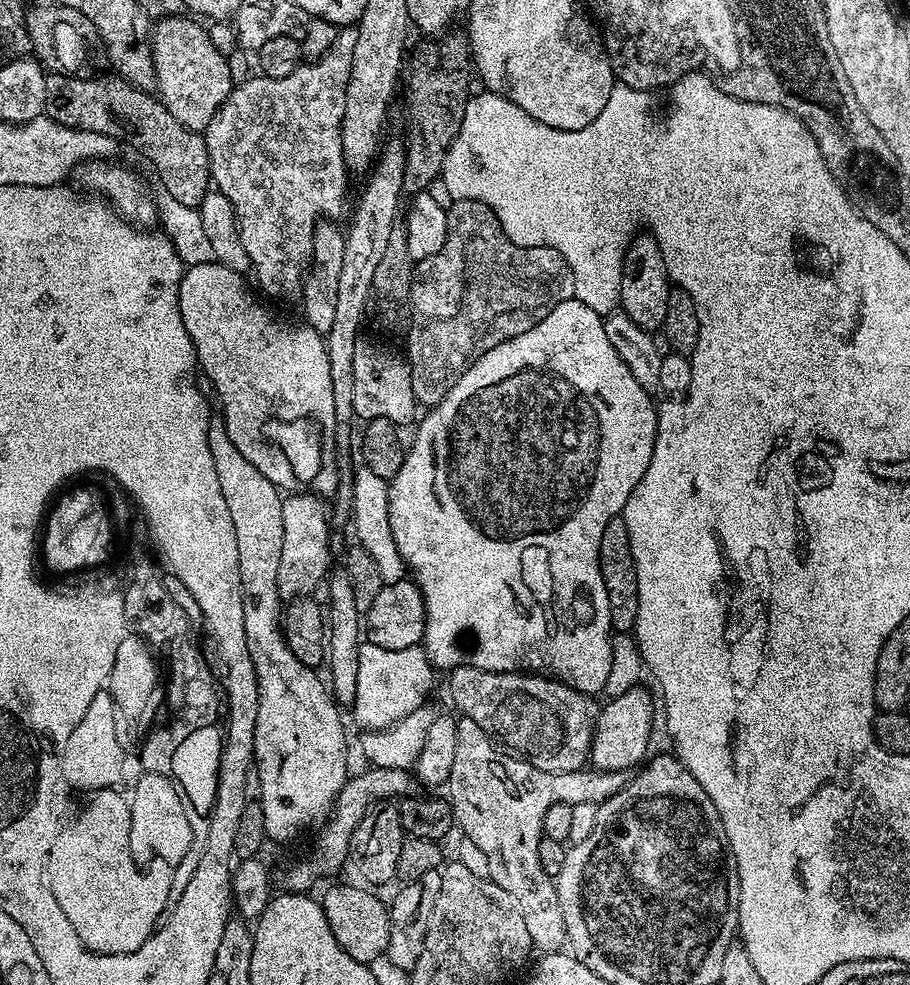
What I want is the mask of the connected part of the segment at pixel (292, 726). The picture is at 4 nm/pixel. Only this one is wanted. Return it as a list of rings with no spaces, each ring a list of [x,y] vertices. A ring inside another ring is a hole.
[[[216,414],[209,419],[208,441],[214,470],[218,470],[218,482],[222,486],[222,498],[226,498],[230,522],[234,522],[234,538],[238,538],[246,642],[256,671],[256,685],[260,688],[258,718],[254,722],[254,780],[260,783],[258,803],[266,818],[267,839],[292,840],[307,824],[319,821],[331,809],[344,781],[349,779],[348,744],[344,741],[344,724],[340,721],[342,708],[333,700],[329,685],[320,681],[321,673],[300,662],[284,640],[282,601],[278,594],[278,561],[282,558],[281,489],[275,488],[266,474],[242,458],[238,446],[234,446],[230,434],[226,434],[223,416]]]

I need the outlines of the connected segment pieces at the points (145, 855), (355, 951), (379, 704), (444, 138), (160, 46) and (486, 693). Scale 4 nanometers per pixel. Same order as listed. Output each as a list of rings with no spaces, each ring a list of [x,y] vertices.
[[[152,770],[145,771],[131,791],[130,850],[135,863],[142,865],[155,858],[164,859],[168,863],[181,860],[192,843],[189,841],[188,824],[184,818],[186,812],[178,793]]]
[[[336,884],[333,888],[326,889],[322,903],[330,922],[330,930],[342,950],[350,954],[350,958],[371,965],[387,953],[390,942],[390,908],[372,893],[375,891],[371,887],[356,884]]]
[[[362,650],[358,654],[358,690],[356,691],[356,720],[364,730],[379,730],[412,716],[418,706],[429,699],[434,669],[423,650],[381,652]]]
[[[449,31],[447,34],[437,35],[435,38],[424,38],[421,39],[421,44],[417,46],[416,53],[411,56],[406,64],[406,76],[408,72],[408,140],[406,139],[406,170],[404,171],[404,191],[408,194],[415,194],[423,192],[429,187],[428,183],[432,179],[439,177],[444,170],[444,155],[448,153],[449,146],[452,145],[452,140],[458,134],[458,130],[462,126],[462,118],[464,117],[464,108],[468,105],[470,99],[470,81],[464,76],[464,59],[470,55],[470,45],[468,43],[467,35],[461,34],[460,36],[456,32]]]
[[[187,15],[166,16],[157,19],[150,28],[150,43],[158,99],[166,106],[168,113],[184,128],[191,132],[203,133],[216,111],[226,102],[234,87],[229,57],[218,52],[208,37],[208,29],[203,23]]]
[[[465,664],[451,669],[449,676],[459,715],[478,722],[505,749],[551,772],[579,772],[589,763],[598,715],[598,704],[589,693],[539,674],[487,672]]]

